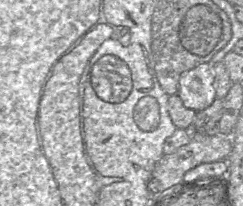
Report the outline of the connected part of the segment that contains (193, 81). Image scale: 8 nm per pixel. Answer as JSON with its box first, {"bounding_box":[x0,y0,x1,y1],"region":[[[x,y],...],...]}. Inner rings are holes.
{"bounding_box":[177,63,216,112],"region":[[[201,63],[183,73],[177,94],[186,108],[198,112],[209,107],[216,99],[213,65]]]}

